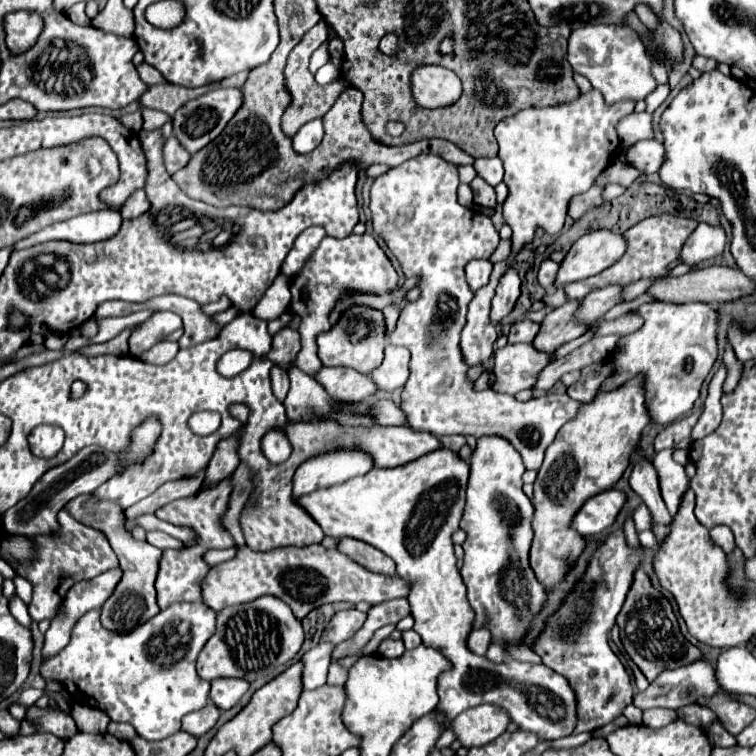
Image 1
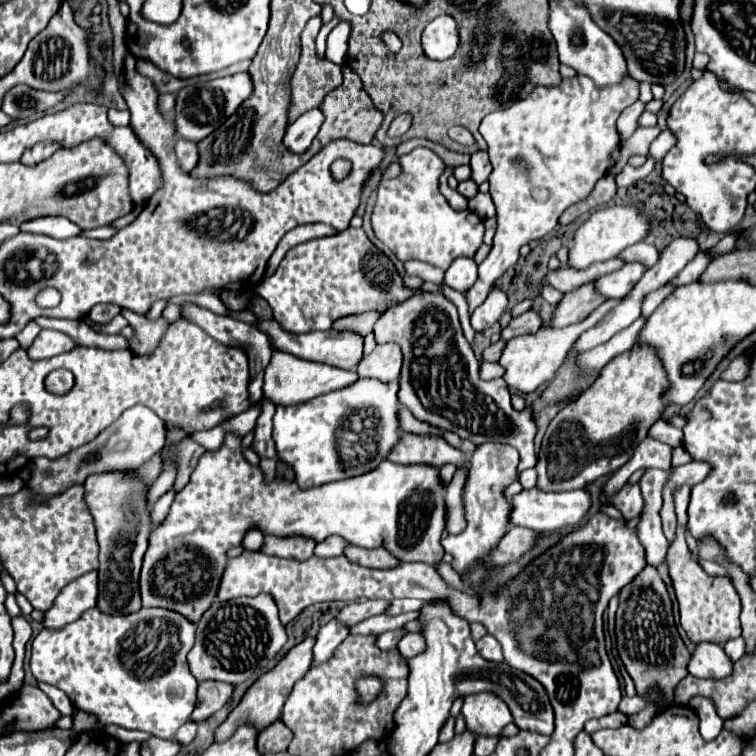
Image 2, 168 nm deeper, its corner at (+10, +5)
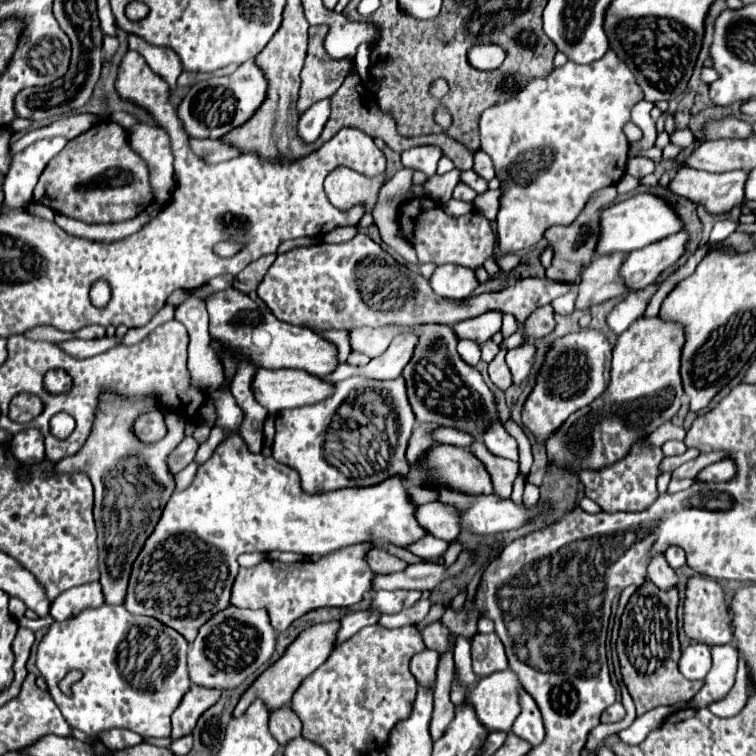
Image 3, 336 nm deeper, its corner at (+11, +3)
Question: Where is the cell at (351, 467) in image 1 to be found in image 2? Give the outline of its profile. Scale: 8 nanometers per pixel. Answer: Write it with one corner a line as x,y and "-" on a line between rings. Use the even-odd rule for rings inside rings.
357,380
353,386
311,398
295,406
277,406
277,412
273,416
273,440
281,458
285,458
285,462
293,466
299,488
305,490
311,486
359,476
373,470
381,460
385,460
385,454
393,448
393,442
397,442
397,410
401,408
397,402
397,390
397,380
-
369,408
373,410
373,418
377,418
377,434
373,434
369,442
365,442
365,452
361,450
363,456
353,456
353,460
345,460
339,450
341,426
345,426
345,422
353,414

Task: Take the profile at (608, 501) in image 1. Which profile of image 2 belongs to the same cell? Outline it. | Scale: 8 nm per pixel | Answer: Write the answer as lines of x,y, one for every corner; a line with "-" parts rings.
537,488
521,490
511,500
511,524
525,526
537,532
555,532
559,528
577,526
587,516
591,508
591,494
587,490
571,490
571,492
543,492

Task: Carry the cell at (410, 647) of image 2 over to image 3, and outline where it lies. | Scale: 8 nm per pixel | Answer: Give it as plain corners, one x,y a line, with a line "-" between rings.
424,650
412,658
410,672
424,688
434,688
436,684
436,668
438,668
438,654
432,650

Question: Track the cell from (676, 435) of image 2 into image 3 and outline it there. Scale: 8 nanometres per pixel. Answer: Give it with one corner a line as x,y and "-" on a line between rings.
670,440
670,442
666,442
666,444
662,446
662,450
664,450
664,454
666,454
666,456
680,456
680,454
684,454
688,448
686,448
686,444
684,444
684,442

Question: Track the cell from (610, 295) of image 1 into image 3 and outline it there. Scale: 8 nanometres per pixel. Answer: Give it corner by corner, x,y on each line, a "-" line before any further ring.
680,230
646,248
630,252
620,270
620,276
624,278
628,290
642,290
648,284
656,282
662,272
686,252
688,240
690,234
686,230

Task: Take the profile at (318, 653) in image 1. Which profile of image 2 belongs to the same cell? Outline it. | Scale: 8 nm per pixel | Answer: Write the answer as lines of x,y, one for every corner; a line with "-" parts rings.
331,620
327,622
325,626
321,626
319,634
317,634
317,640
315,640
315,646
313,646
313,666
319,666
323,662
327,662
335,648
349,636
349,628
343,626
341,622
337,620

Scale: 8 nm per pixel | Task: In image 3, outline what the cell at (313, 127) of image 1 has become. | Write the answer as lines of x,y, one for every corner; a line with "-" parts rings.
328,98
312,104
300,116
300,122
298,122
300,138
306,140
306,142
314,142
320,136
320,132
322,132
322,128
324,128
328,118
330,118
330,100

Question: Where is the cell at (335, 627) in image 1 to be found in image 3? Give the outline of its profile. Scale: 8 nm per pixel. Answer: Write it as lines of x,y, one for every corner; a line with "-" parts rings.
394,590
394,592
374,592
372,606
378,608
382,614
394,614
402,608
408,608
420,600
420,590

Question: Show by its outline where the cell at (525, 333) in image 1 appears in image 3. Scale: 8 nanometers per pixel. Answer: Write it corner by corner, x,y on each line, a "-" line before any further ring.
550,304
538,308
536,312
532,312
532,316
526,320
524,324
524,334
526,338
542,338
546,334
550,334
556,326
554,320
554,308

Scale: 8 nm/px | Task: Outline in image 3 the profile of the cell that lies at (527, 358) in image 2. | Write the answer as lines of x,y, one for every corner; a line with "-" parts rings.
526,342
514,350
508,350
506,362
508,362
508,368
512,372
514,384
520,384
528,376
530,366
532,366
532,358
534,358
534,346
530,342

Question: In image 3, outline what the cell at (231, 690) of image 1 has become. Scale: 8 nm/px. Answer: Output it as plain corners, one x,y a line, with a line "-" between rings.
192,684
190,690
186,692
186,696
182,698
180,706
174,712
174,720
172,720
172,740
188,736
192,732
192,728
196,726
196,720
202,716
202,712
206,712
212,704
216,704
216,700
220,698
220,690
214,688
202,688

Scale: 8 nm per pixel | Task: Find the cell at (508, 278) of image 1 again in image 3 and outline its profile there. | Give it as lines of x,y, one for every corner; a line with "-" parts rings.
486,312
484,316
476,316
476,320
464,320
464,324
454,324
452,330
458,340
472,340
476,344
484,344
490,340
502,326
502,316
498,312

